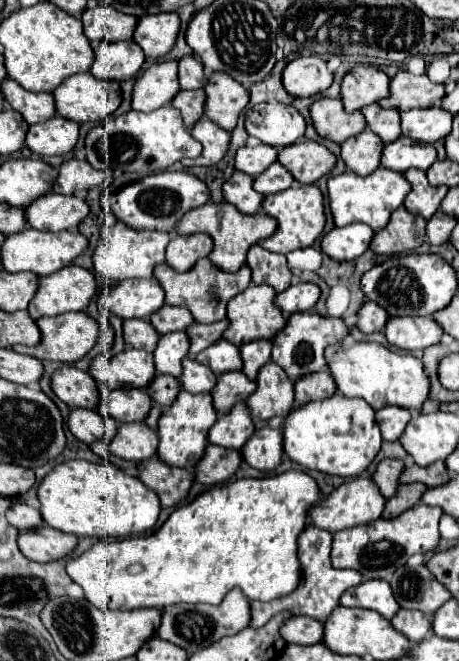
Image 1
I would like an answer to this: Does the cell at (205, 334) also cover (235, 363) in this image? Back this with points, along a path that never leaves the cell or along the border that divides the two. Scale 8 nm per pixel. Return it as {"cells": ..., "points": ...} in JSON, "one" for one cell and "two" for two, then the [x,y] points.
{"cells":"two","points":[[195,358],[198,353],[209,349],[223,338]]}

